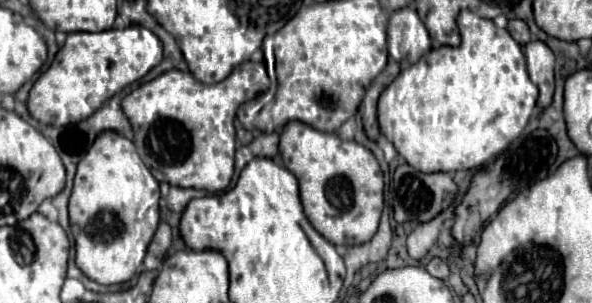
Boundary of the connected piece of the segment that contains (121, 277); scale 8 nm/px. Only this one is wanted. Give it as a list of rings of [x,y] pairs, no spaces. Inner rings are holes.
[[[103,132],[103,134],[99,134],[97,136],[97,140],[93,142],[93,146],[89,148],[89,152],[83,156],[83,160],[77,164],[77,174],[75,174],[75,184],[73,184],[73,192],[71,192],[71,198],[69,198],[69,220],[71,220],[71,226],[73,226],[73,236],[75,236],[75,262],[77,262],[77,268],[87,276],[87,278],[91,278],[91,280],[95,280],[95,282],[99,282],[99,284],[121,284],[121,282],[127,282],[127,280],[131,280],[133,278],[133,274],[135,274],[135,270],[137,270],[137,266],[141,266],[141,262],[143,262],[145,258],[145,252],[147,252],[147,246],[149,246],[149,242],[151,242],[151,238],[153,238],[153,234],[155,234],[155,230],[157,230],[157,224],[159,224],[159,197],[161,196],[161,184],[169,184],[163,180],[163,176],[161,173],[156,172],[156,176],[154,172],[152,172],[145,164],[143,164],[143,160],[139,158],[139,154],[137,154],[137,150],[135,150],[135,146],[133,146],[133,142],[131,140],[127,140],[125,136],[121,136],[121,134],[117,134],[117,132]]]

